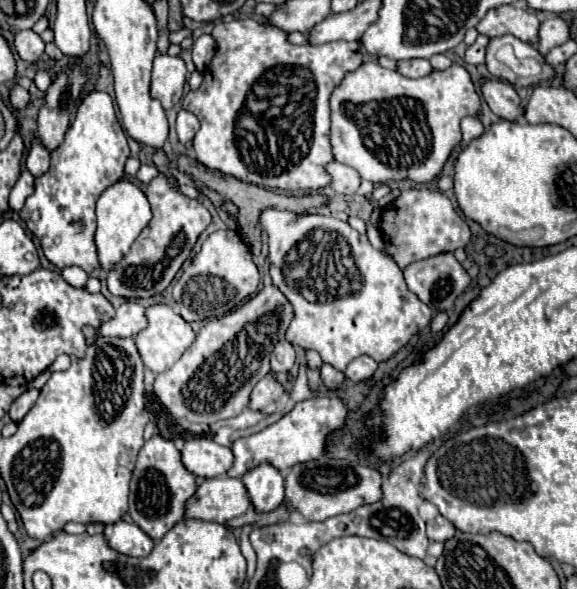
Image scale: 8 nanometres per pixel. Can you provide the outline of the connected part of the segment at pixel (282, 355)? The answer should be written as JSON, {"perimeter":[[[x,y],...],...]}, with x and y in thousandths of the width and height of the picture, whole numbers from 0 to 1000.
{"perimeter":[[[482,579],[471,593],[471,606],[468,606],[468,620],[475,633],[496,633],[503,630],[503,623],[513,613],[513,596],[499,579]]]}

